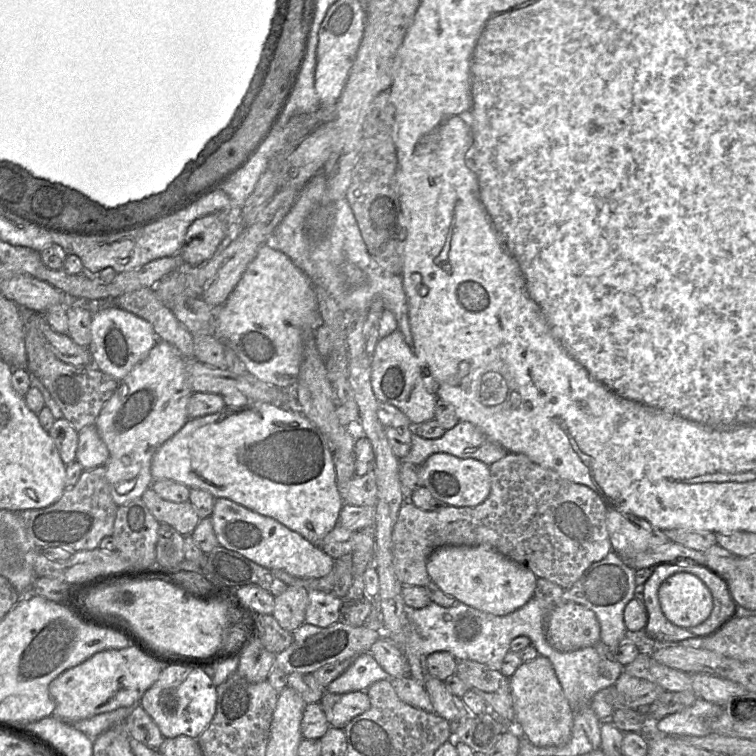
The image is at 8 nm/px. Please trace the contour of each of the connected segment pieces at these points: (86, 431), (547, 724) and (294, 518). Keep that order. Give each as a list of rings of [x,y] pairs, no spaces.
[[[95,424],[84,427],[79,431],[76,461],[84,470],[104,466],[109,459],[109,450],[101,439]]]
[[[538,656],[533,661],[522,663],[509,682],[515,712],[514,729],[538,747],[566,744],[572,735],[574,711],[565,697],[551,661]]]
[[[271,403],[226,406],[217,413],[189,419],[155,452],[151,474],[154,480],[172,480],[188,488],[205,490],[215,499],[229,499],[273,518],[316,546],[335,528],[344,505],[337,487],[333,455],[324,434],[303,413]]]

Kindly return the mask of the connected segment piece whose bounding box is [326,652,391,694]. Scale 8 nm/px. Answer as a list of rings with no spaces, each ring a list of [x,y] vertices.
[[[368,652],[356,656],[352,664],[326,687],[326,692],[344,694],[366,691],[373,683],[391,679]]]

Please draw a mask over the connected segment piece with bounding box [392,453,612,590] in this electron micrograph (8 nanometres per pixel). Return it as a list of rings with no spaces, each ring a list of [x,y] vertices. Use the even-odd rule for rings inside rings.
[[[509,453],[489,465],[489,470],[490,494],[476,507],[445,506],[434,512],[425,512],[409,501],[403,503],[392,533],[392,542],[395,574],[404,586],[426,587],[431,581],[426,568],[428,558],[436,549],[444,546],[491,545],[504,556],[530,569],[537,578],[549,580],[563,590],[570,589],[593,563],[601,561],[612,551],[606,526],[607,507],[591,488],[560,477],[524,454]]]

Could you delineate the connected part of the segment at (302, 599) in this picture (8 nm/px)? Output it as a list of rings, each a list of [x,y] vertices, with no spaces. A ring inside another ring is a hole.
[[[288,586],[282,594],[274,598],[272,616],[283,629],[293,632],[305,623],[308,603],[308,591],[305,588]]]

